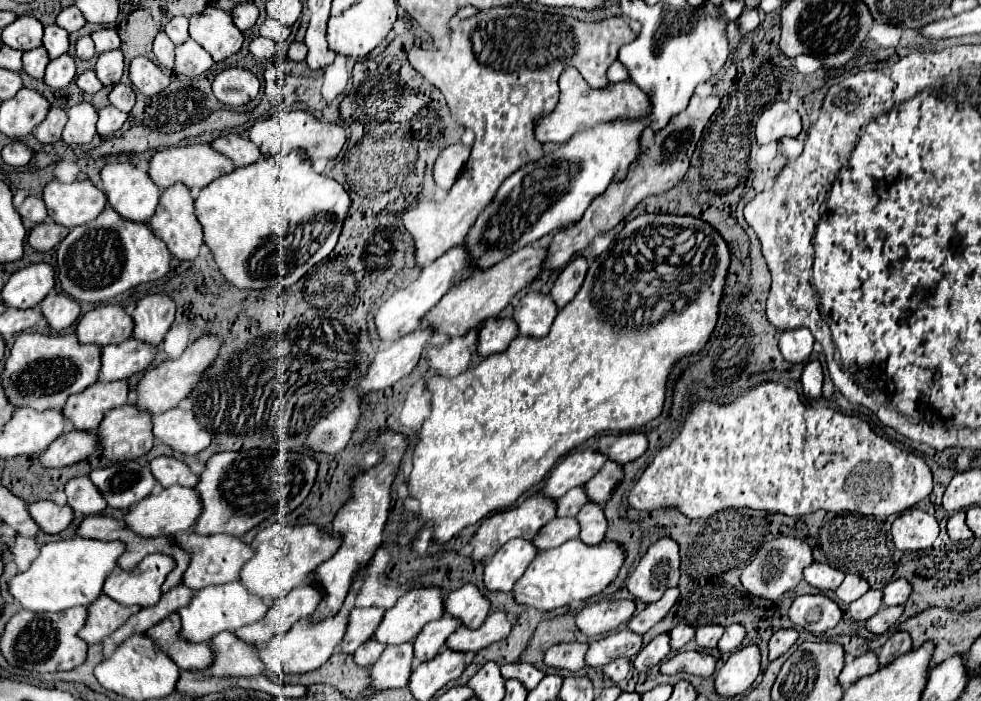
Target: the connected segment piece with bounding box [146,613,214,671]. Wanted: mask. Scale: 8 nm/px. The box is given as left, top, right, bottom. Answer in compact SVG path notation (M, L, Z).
M178 613L168 615L162 623L150 627L150 631L146 631L148 637L152 637L156 641L156 645L166 651L174 663L178 663L180 669L206 669L210 667L210 663L214 663L214 651L210 651L210 641L206 643L186 643L186 639L182 639L180 635L180 619Z

